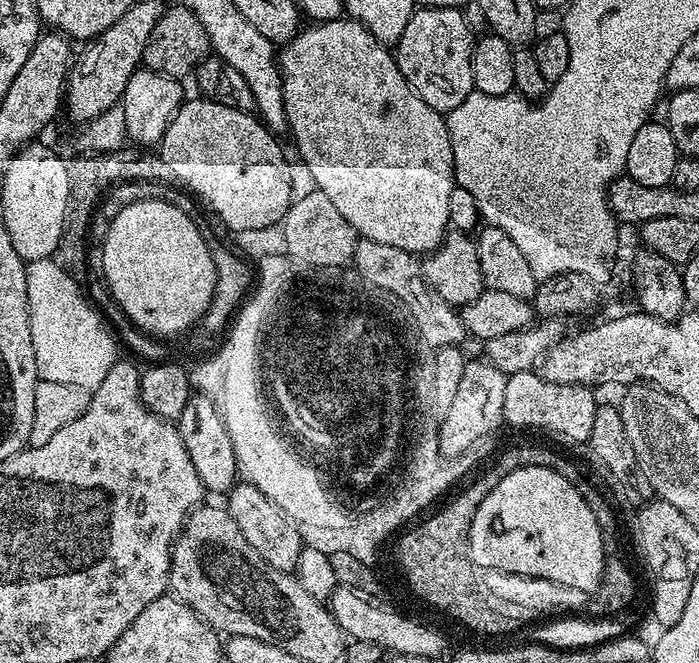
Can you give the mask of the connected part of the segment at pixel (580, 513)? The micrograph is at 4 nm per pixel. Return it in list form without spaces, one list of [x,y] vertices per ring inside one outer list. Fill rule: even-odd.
[[[526,464],[506,474],[482,498],[469,536],[472,558],[494,570],[546,579],[561,589],[594,590],[604,579],[602,522],[575,485],[541,464]]]

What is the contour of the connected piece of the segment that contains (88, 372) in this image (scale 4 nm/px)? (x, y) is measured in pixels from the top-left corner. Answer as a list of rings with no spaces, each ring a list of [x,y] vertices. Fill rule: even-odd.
[[[55,259],[46,260],[29,260],[26,264],[26,298],[28,299],[28,321],[30,322],[30,334],[34,342],[34,358],[36,359],[36,374],[39,379],[46,382],[67,382],[69,386],[82,386],[86,389],[97,388],[102,382],[102,378],[106,378],[106,374],[110,371],[110,366],[114,366],[118,359],[116,353],[116,344],[118,348],[118,340],[115,335],[108,333],[106,325],[100,321],[100,316],[94,309],[88,305],[88,300],[84,297],[84,292],[80,289],[81,285],[74,278],[70,278],[70,274],[66,274],[66,270],[62,270],[62,266],[57,264]]]

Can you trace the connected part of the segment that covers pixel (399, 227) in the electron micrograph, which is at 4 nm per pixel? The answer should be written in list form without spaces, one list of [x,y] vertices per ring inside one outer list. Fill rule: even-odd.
[[[341,18],[309,23],[303,30],[297,32],[290,43],[279,49],[278,63],[288,128],[296,139],[296,148],[300,151],[313,182],[316,183],[313,185],[319,192],[326,194],[330,202],[334,202],[334,207],[340,211],[342,218],[346,218],[346,222],[350,222],[357,236],[365,241],[382,242],[382,246],[398,246],[398,250],[406,250],[413,254],[433,252],[444,241],[445,232],[449,231],[450,190],[457,187],[448,122],[441,113],[426,106],[426,102],[422,102],[422,98],[418,98],[416,91],[408,85],[406,78],[402,78],[402,70],[398,70],[395,55],[385,45],[379,44],[374,34],[370,34],[370,30],[363,28],[356,20]]]

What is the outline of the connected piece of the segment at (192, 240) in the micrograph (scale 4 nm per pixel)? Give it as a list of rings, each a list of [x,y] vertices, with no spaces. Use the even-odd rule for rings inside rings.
[[[133,200],[126,206],[126,210],[122,210],[122,214],[118,214],[118,218],[107,221],[106,228],[108,233],[104,236],[104,249],[100,252],[100,264],[104,267],[104,280],[108,283],[108,288],[112,291],[112,296],[116,299],[116,304],[129,316],[131,323],[139,328],[141,332],[153,337],[160,336],[176,336],[179,332],[184,332],[187,328],[195,329],[201,323],[203,316],[206,314],[211,304],[211,299],[215,294],[215,266],[210,256],[210,250],[207,248],[205,233],[200,233],[198,225],[192,221],[193,217],[189,213],[178,210],[178,206],[174,206],[165,200]]]

